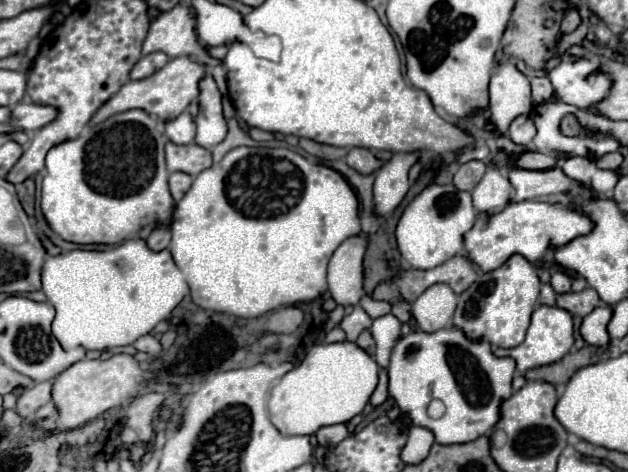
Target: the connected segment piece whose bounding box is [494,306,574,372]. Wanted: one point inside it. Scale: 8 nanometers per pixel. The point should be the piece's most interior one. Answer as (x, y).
(551, 334)

